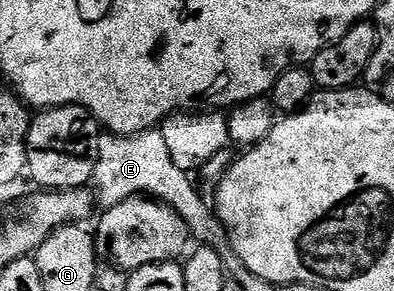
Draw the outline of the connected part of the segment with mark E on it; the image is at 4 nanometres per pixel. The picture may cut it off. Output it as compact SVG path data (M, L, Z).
M152 129L134 135L102 133L99 154L93 184L98 203L102 203L102 207L108 208L123 200L140 196L155 198L182 216L190 237L198 245L222 256L231 252L229 234L224 224L219 221L210 203L208 206L197 192L189 180L188 171L172 163L171 152L159 130Z

